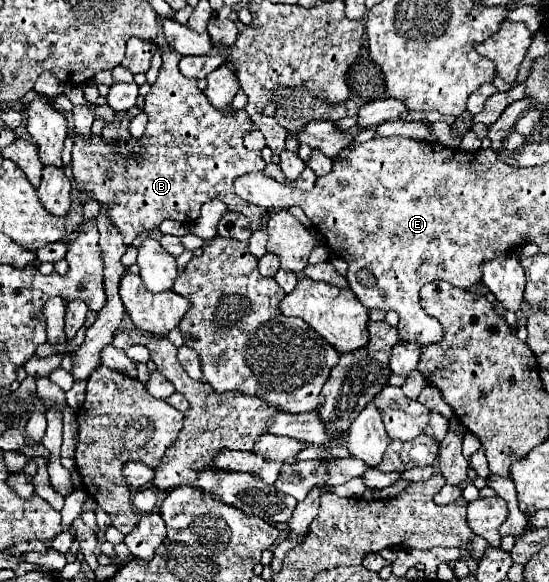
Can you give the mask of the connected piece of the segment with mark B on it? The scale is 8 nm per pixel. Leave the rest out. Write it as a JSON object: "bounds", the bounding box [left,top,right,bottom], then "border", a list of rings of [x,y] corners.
{"bounds":[69,47,267,247],"border":[[[161,47],[159,53],[163,65],[145,97],[143,111],[149,121],[141,139],[107,143],[101,135],[91,133],[83,137],[77,131],[69,133],[75,139],[71,169],[79,201],[95,199],[107,211],[127,247],[141,231],[157,229],[165,219],[175,219],[183,225],[193,223],[201,207],[211,199],[223,201],[229,211],[243,213],[251,223],[251,231],[261,229],[267,209],[245,203],[233,191],[237,177],[265,169],[261,151],[247,151],[243,145],[243,137],[253,131],[249,115],[245,111],[231,111],[227,115],[213,107],[203,91],[199,91],[197,79],[179,73],[177,65],[183,55],[177,55],[171,47]]]}

